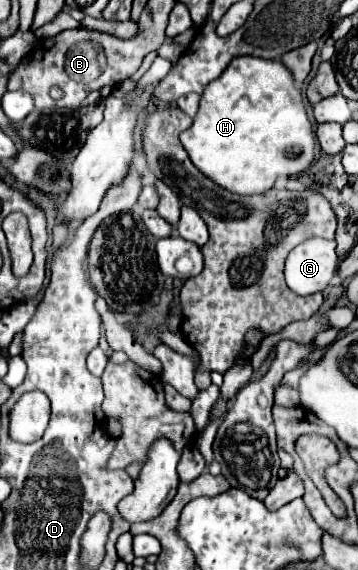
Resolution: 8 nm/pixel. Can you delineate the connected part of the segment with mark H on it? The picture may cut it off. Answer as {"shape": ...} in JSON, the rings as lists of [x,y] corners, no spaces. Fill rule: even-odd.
{"shape":[[[251,55],[233,59],[223,75],[205,87],[199,111],[193,125],[181,133],[181,143],[201,173],[205,173],[219,187],[239,195],[265,193],[273,187],[279,175],[291,177],[303,173],[315,157],[313,127],[307,119],[303,97],[295,87],[291,71],[279,61],[267,61]]]}

